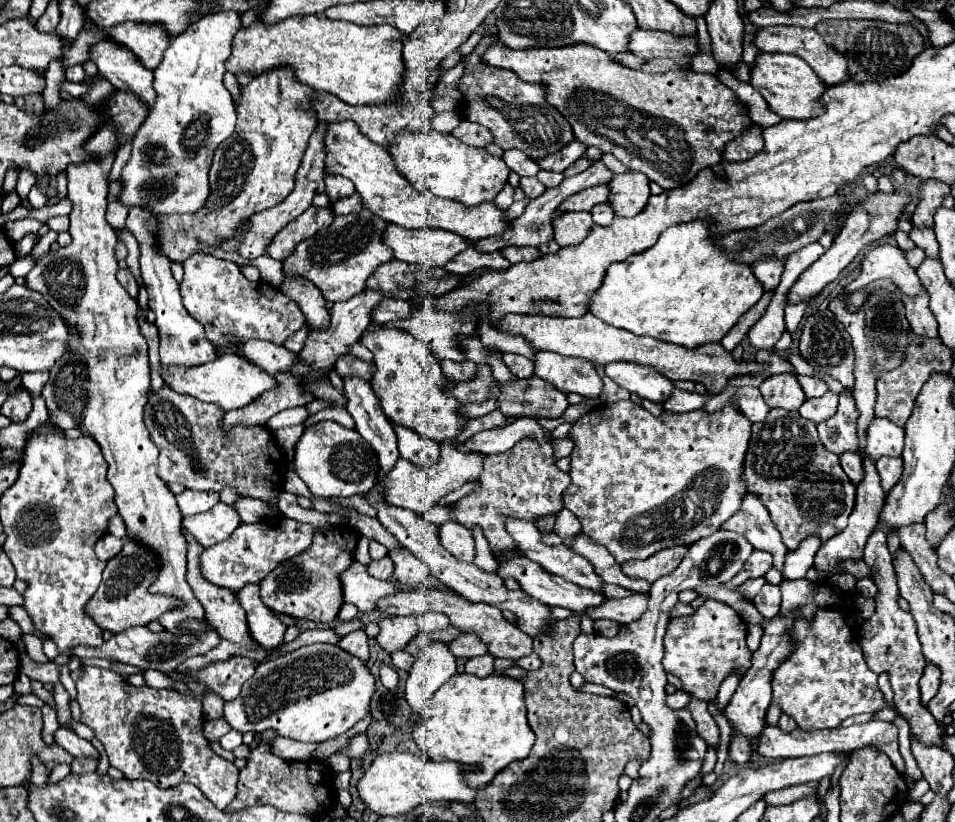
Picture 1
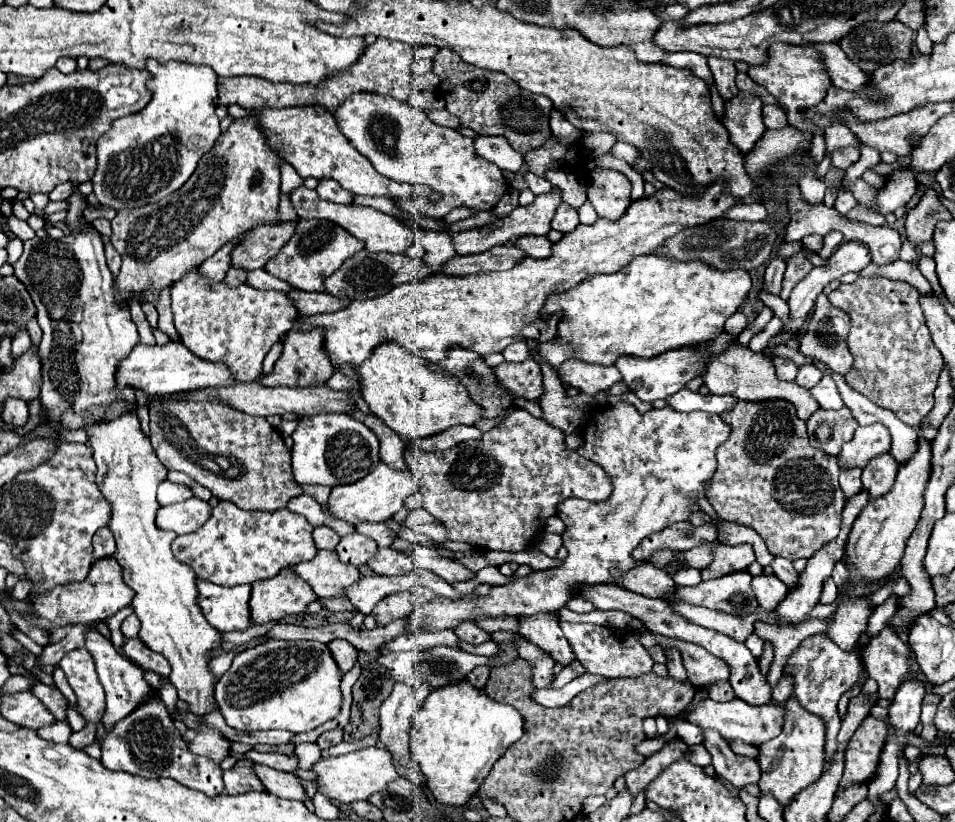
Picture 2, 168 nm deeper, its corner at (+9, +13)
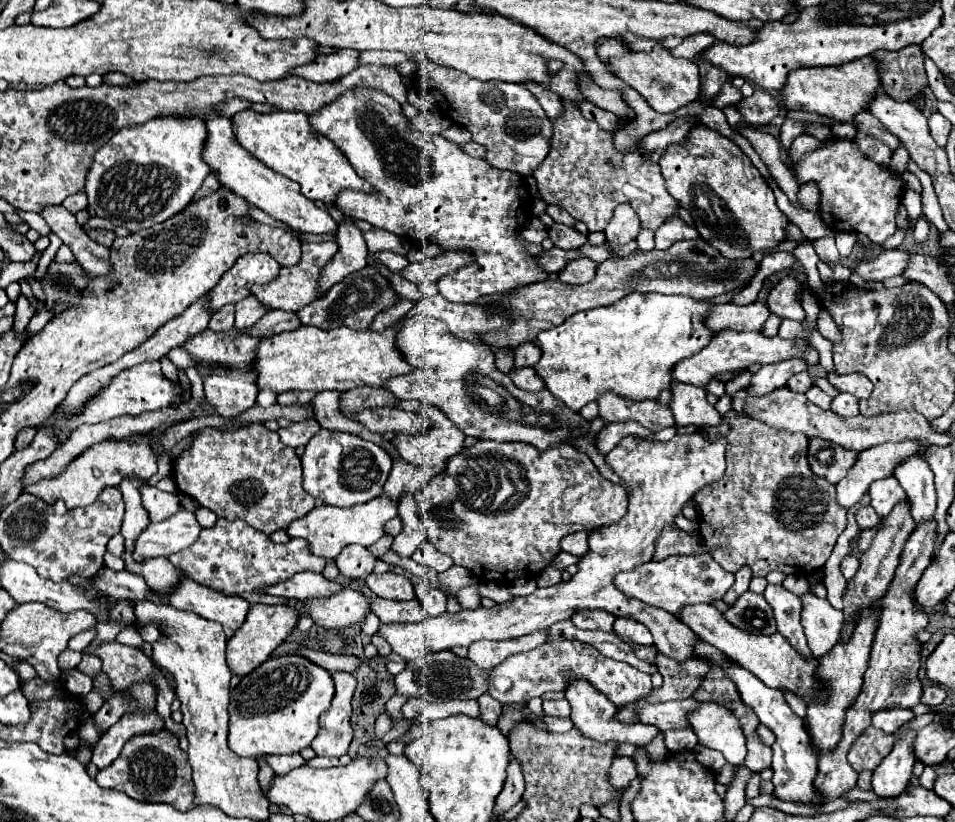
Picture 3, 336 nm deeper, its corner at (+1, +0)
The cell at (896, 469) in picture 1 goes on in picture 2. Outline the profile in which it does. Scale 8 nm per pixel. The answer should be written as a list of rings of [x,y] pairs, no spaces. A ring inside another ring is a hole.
[[[880,454],[872,458],[862,472],[864,490],[868,490],[872,498],[884,496],[884,492],[888,492],[894,484],[896,468],[898,468],[898,462],[890,454]]]

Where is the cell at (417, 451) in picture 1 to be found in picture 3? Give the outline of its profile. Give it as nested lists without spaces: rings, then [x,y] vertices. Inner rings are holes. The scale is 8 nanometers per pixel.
[[[478,441],[476,447],[470,447],[470,457],[462,453],[452,457],[446,469],[414,495],[414,503],[418,517],[426,525],[428,541],[440,553],[450,555],[454,565],[466,567],[476,579],[496,583],[538,575],[562,551],[562,537],[618,523],[628,511],[626,491],[604,479],[586,453],[568,449],[568,445],[556,445],[556,449],[538,453],[528,443],[496,441]]]

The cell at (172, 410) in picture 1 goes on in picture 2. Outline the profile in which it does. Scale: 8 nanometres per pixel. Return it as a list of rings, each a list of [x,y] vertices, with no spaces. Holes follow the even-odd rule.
[[[162,396],[150,404],[150,442],[156,450],[158,460],[168,470],[180,470],[188,474],[194,482],[212,490],[212,496],[220,500],[230,500],[244,510],[280,510],[286,508],[292,496],[302,494],[296,486],[290,470],[290,450],[284,446],[280,432],[266,422],[266,418],[250,416],[236,410],[222,400],[180,400],[172,396]]]

